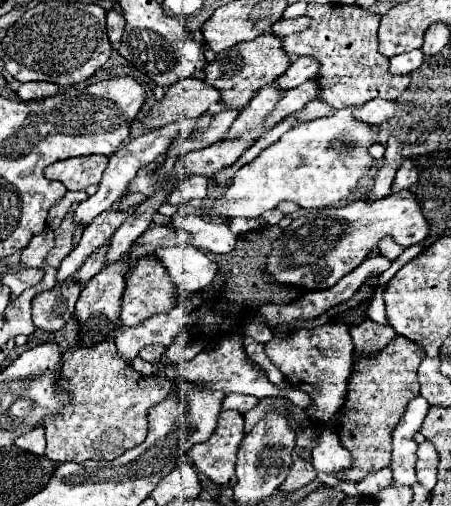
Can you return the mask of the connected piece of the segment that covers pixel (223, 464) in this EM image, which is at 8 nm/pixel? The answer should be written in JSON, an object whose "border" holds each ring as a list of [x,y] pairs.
{"border":[[[225,410],[219,414],[217,428],[211,438],[193,446],[187,454],[195,468],[209,480],[221,486],[233,486],[237,482],[235,464],[243,436],[243,414],[237,410]]]}

